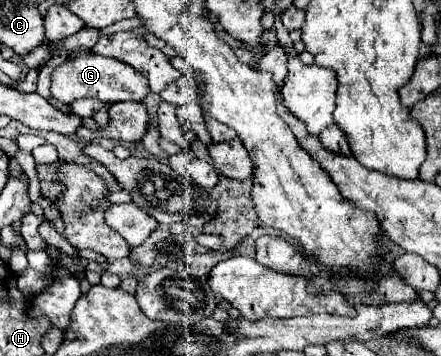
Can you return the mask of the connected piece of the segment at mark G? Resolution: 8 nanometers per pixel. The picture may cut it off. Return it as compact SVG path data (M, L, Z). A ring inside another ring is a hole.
M85 53L71 57L51 73L51 95L63 103L71 103L81 97L95 97L99 101L117 103L117 101L143 101L149 93L147 79L133 67L113 57L103 57L95 53Z

